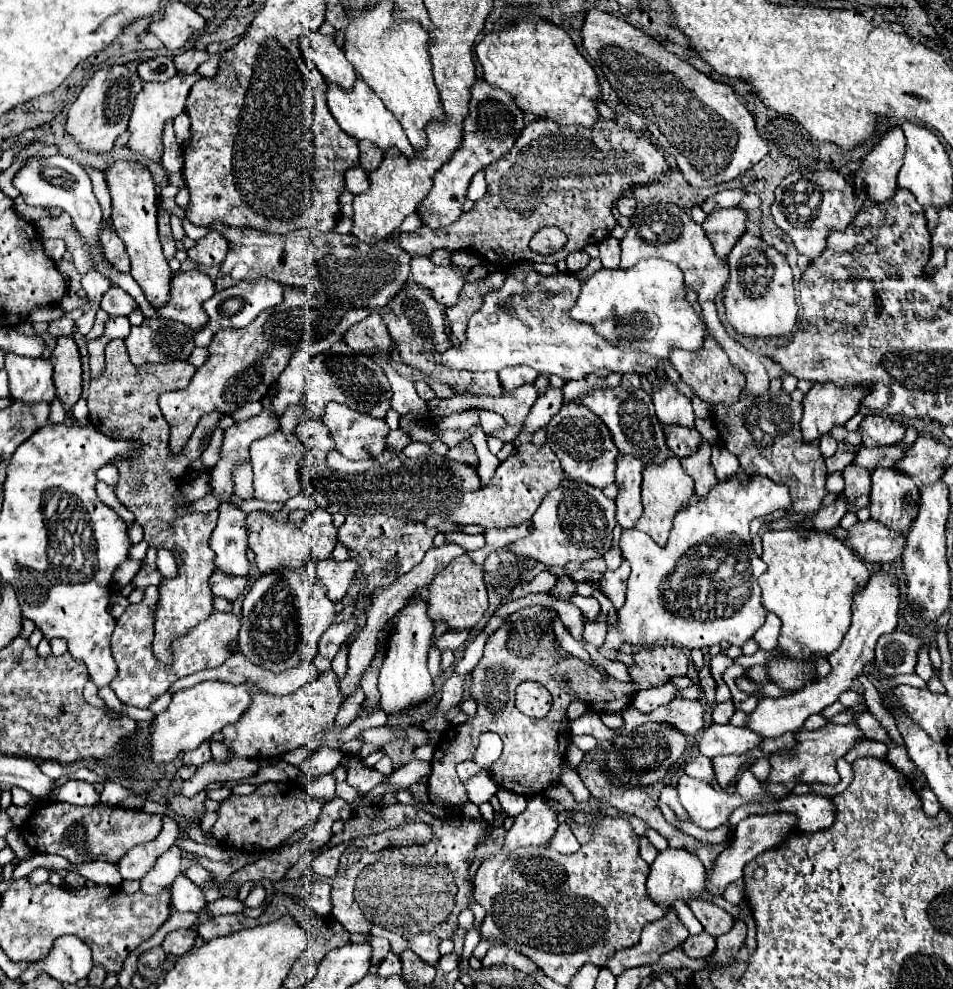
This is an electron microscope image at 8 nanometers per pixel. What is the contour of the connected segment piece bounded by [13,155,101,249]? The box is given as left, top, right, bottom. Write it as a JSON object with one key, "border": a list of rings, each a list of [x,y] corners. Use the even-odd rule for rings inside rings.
{"border":[[[55,155],[49,159],[41,161],[31,161],[27,167],[19,169],[13,185],[21,191],[21,197],[25,199],[27,205],[33,207],[43,207],[43,209],[61,209],[71,215],[75,227],[89,245],[99,245],[99,231],[101,231],[101,205],[93,195],[91,179],[85,173],[83,167],[79,167],[77,161],[71,161],[67,157]]]}

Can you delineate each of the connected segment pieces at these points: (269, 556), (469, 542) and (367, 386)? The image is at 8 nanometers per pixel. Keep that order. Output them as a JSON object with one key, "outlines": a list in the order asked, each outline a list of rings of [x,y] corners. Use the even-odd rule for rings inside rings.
{"outlines":[[[[251,511],[247,515],[247,527],[251,529],[249,549],[255,553],[255,565],[259,567],[261,575],[269,575],[279,569],[299,569],[311,559],[303,535],[291,521],[277,525],[265,511]]],[[[445,533],[447,541],[457,541],[457,545],[465,545],[467,551],[475,551],[475,549],[481,549],[485,545],[485,537],[483,533],[481,535],[465,535],[465,533]]],[[[335,343],[331,353],[321,353],[307,363],[307,391],[305,401],[311,411],[313,419],[321,419],[325,415],[327,403],[335,401],[347,405],[359,413],[385,419],[387,411],[391,409],[391,385],[383,373],[383,369],[365,353],[355,353],[347,347],[347,343]]]]}

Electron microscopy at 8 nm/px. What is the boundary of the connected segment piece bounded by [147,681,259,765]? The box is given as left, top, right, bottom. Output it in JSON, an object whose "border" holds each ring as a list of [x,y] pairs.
{"border":[[[203,681],[199,685],[177,691],[169,707],[163,713],[159,713],[149,727],[147,741],[149,741],[153,763],[155,765],[171,763],[181,753],[191,751],[199,747],[203,741],[211,739],[211,735],[219,733],[225,725],[239,721],[239,717],[243,715],[243,709],[247,709],[247,705],[251,703],[251,693],[255,691],[259,689],[251,683],[233,685],[225,681]]]}

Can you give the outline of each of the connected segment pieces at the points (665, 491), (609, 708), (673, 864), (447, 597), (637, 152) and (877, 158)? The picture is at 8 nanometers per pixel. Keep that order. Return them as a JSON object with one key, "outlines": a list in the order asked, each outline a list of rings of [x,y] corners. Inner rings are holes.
{"outlines":[[[[669,457],[663,465],[651,465],[651,469],[643,471],[643,485],[641,487],[643,487],[645,511],[643,511],[641,519],[637,521],[635,529],[647,533],[659,547],[665,547],[675,515],[687,507],[687,503],[693,495],[691,477],[687,477],[687,473],[683,473],[683,467],[681,467],[677,457]]],[[[525,607],[525,609],[519,609],[517,613],[513,613],[493,635],[489,635],[487,639],[487,645],[485,645],[485,653],[481,657],[481,661],[477,663],[477,667],[471,671],[471,695],[473,699],[477,701],[477,715],[469,721],[465,721],[463,725],[457,725],[453,727],[453,733],[451,735],[451,727],[441,735],[439,739],[439,749],[435,747],[435,757],[433,757],[433,771],[429,775],[429,799],[439,805],[439,807],[457,807],[457,805],[465,805],[469,801],[467,791],[463,787],[463,783],[459,783],[459,777],[457,777],[457,771],[455,767],[463,761],[473,761],[475,759],[475,749],[479,745],[479,737],[481,733],[485,731],[493,731],[501,737],[503,741],[503,753],[501,757],[491,765],[491,779],[497,783],[497,787],[503,787],[503,789],[509,789],[509,791],[515,791],[519,795],[527,795],[527,797],[533,797],[537,793],[543,793],[545,789],[549,787],[557,787],[561,783],[561,775],[563,775],[563,769],[567,765],[567,745],[569,745],[569,739],[561,739],[559,737],[559,719],[567,719],[567,705],[573,697],[581,697],[587,706],[593,709],[595,712],[621,712],[629,703],[631,703],[631,697],[633,693],[637,693],[639,689],[649,689],[649,687],[659,687],[663,683],[667,683],[669,677],[673,675],[685,675],[687,673],[687,657],[681,649],[677,647],[671,647],[671,645],[657,645],[657,647],[649,647],[649,649],[643,649],[641,653],[635,653],[635,667],[629,667],[629,675],[633,677],[631,683],[621,683],[621,681],[615,681],[613,677],[603,677],[597,669],[589,667],[587,663],[579,661],[577,657],[567,657],[563,659],[559,653],[555,653],[555,633],[551,629],[551,619],[555,615],[545,609],[545,607]],[[563,677],[571,677],[571,683],[563,683]],[[523,681],[539,681],[543,683],[551,695],[553,695],[553,705],[551,705],[551,711],[547,717],[543,719],[531,719],[527,715],[523,715],[521,711],[517,711],[515,707],[515,687]]],[[[665,849],[657,855],[655,863],[651,865],[651,871],[647,877],[647,895],[651,897],[653,903],[657,903],[661,907],[669,907],[675,901],[687,901],[691,897],[695,897],[695,899],[705,897],[707,901],[713,901],[729,912],[735,921],[742,921],[740,906],[725,901],[722,896],[711,895],[709,891],[705,891],[703,883],[705,883],[705,869],[703,869],[703,863],[695,855],[691,855],[683,849]]],[[[467,555],[459,557],[459,561],[453,561],[435,577],[435,581],[429,585],[427,595],[427,615],[429,619],[437,623],[447,623],[447,631],[463,631],[471,629],[479,623],[487,609],[487,589],[483,583],[483,567],[475,565]]],[[[601,117],[595,123],[595,129],[583,129],[579,125],[559,127],[555,125],[555,121],[533,121],[515,139],[511,151],[485,169],[489,187],[485,197],[477,201],[471,211],[463,213],[463,217],[455,225],[449,225],[447,229],[433,231],[423,225],[415,233],[401,233],[399,245],[403,245],[403,249],[407,249],[413,257],[431,255],[433,249],[439,247],[463,249],[463,251],[467,249],[483,255],[489,263],[501,269],[507,269],[517,261],[557,263],[575,249],[583,249],[585,245],[591,243],[595,245],[601,243],[609,235],[609,231],[617,225],[611,215],[611,207],[615,205],[615,201],[623,195],[629,195],[633,189],[663,177],[667,171],[669,163],[665,155],[657,147],[653,147],[653,143],[649,143],[645,137],[635,135],[633,129],[625,129],[617,121]],[[543,227],[559,227],[567,235],[567,247],[547,257],[533,253],[529,249],[529,241]]],[[[891,127],[875,149],[863,159],[857,177],[855,191],[863,189],[869,201],[883,203],[891,199],[897,191],[897,173],[903,163],[905,137],[899,127]]]]}

